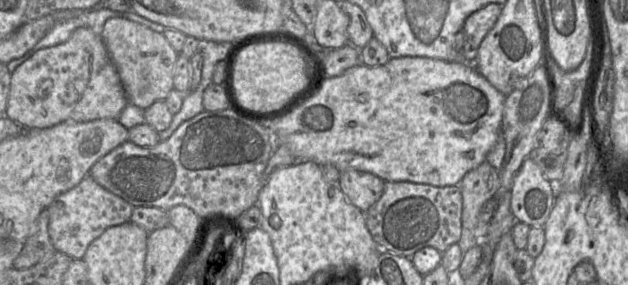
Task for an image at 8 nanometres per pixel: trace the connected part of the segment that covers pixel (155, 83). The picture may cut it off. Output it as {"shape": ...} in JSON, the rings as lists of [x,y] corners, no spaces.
{"shape":[[[114,17],[105,21],[101,38],[123,85],[129,103],[145,110],[159,100],[165,100],[173,87],[173,69],[177,53],[162,33],[157,33],[131,20]]]}

